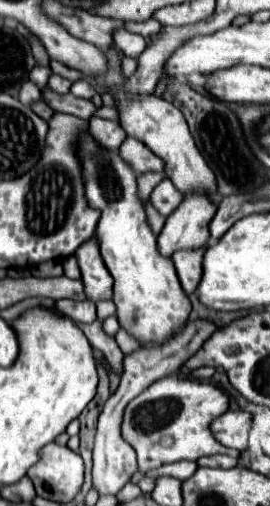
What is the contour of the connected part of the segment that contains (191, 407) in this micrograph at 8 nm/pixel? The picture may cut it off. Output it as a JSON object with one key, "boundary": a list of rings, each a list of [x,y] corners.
{"boundary":[[[170,375],[146,387],[124,409],[122,437],[134,447],[138,455],[138,473],[134,473],[130,483],[136,485],[140,477],[144,477],[148,471],[164,463],[174,463],[182,459],[198,461],[202,455],[216,455],[216,453],[238,457],[240,453],[236,449],[220,445],[210,433],[212,419],[216,419],[226,409],[228,409],[228,397],[218,387],[206,381],[178,379],[176,375]]]}

